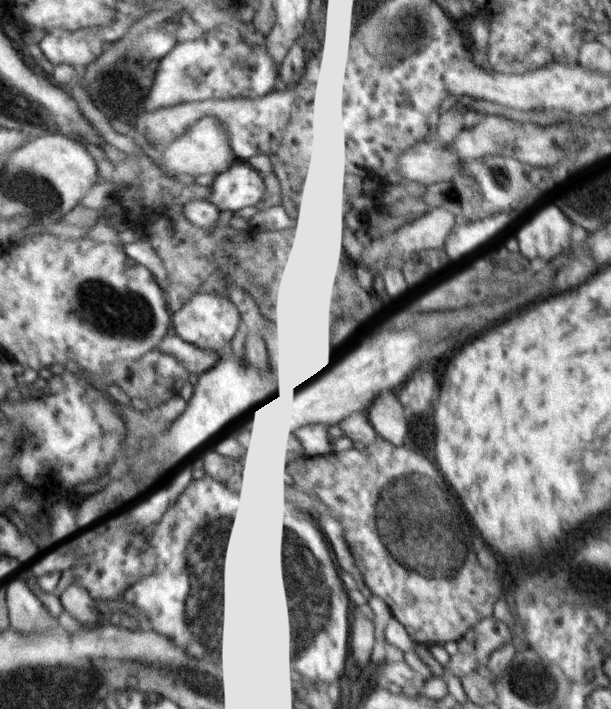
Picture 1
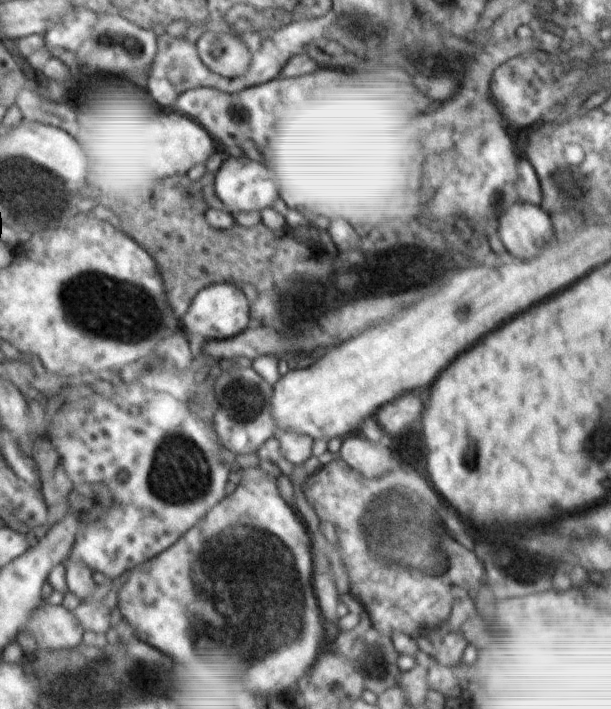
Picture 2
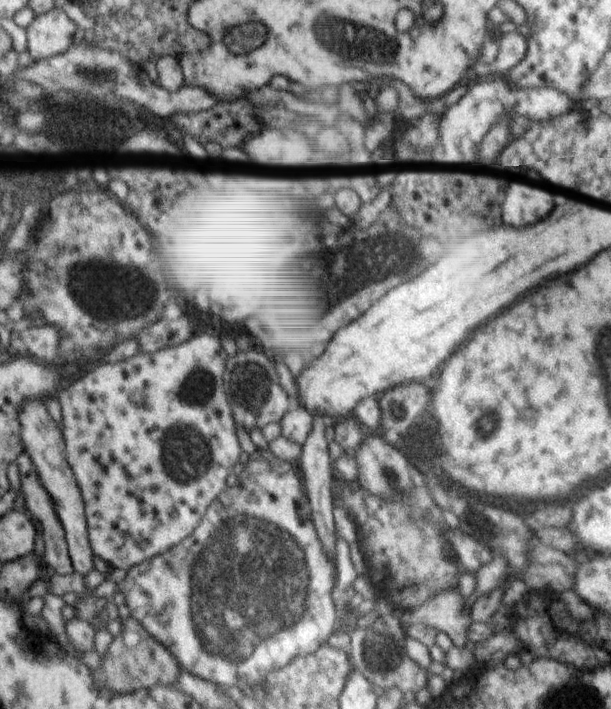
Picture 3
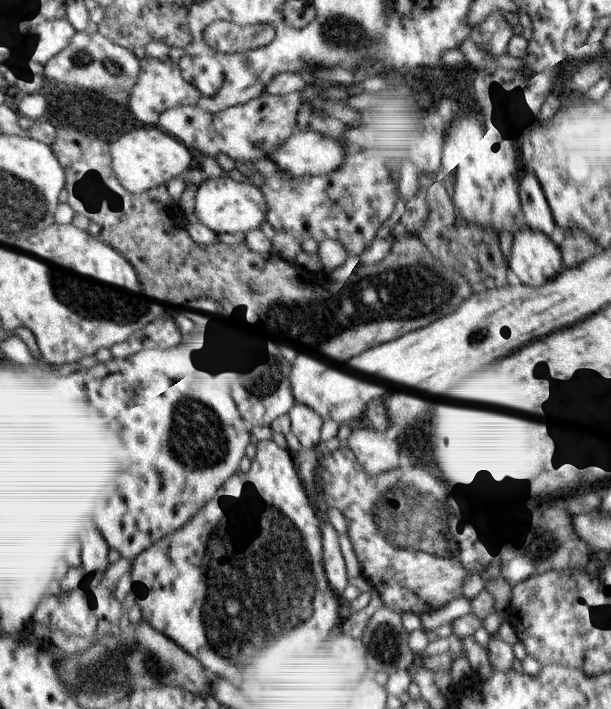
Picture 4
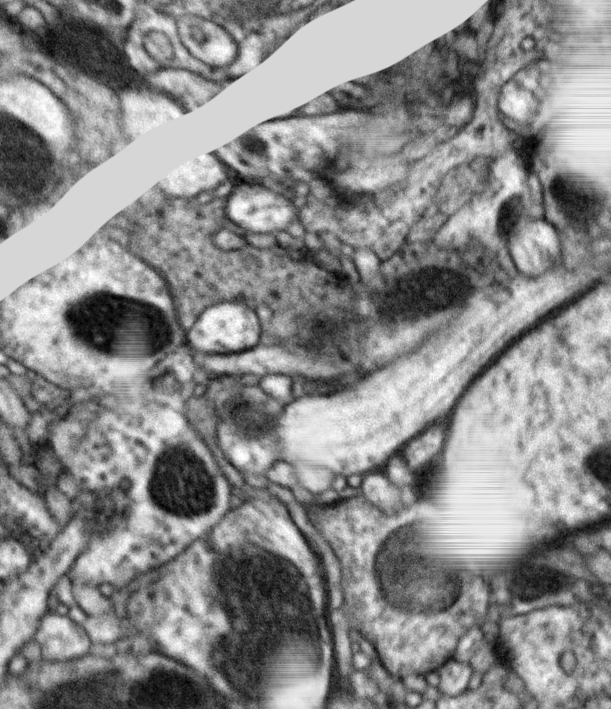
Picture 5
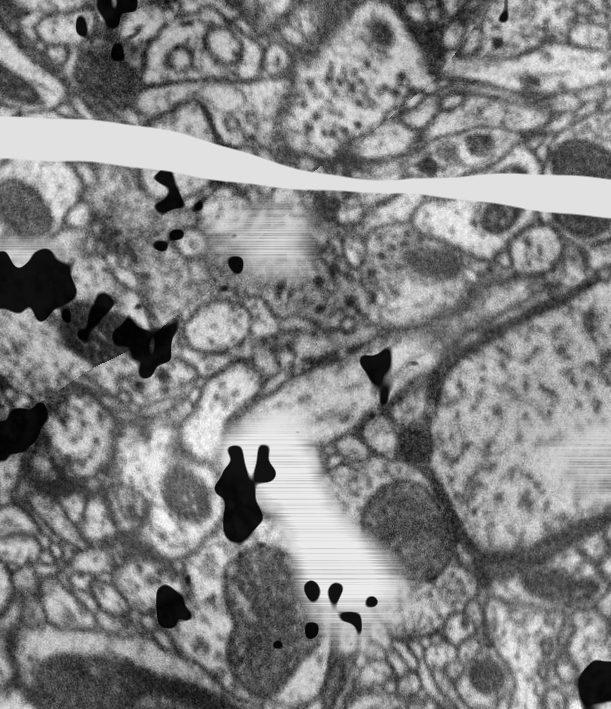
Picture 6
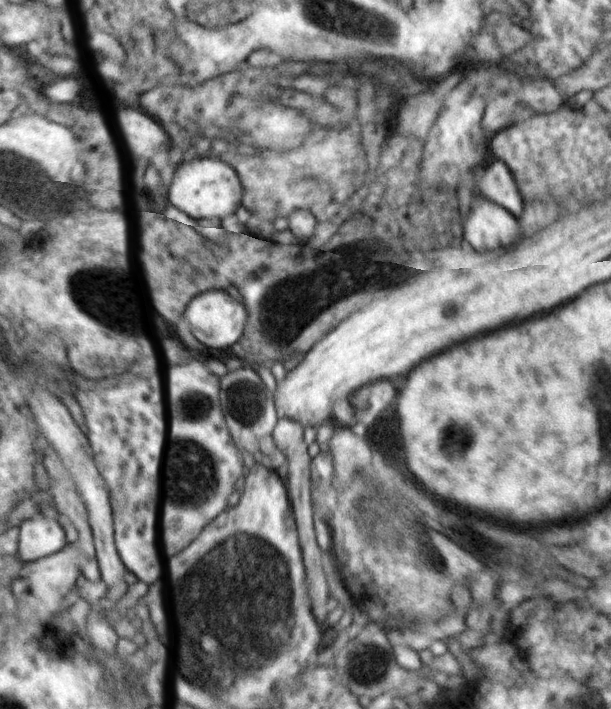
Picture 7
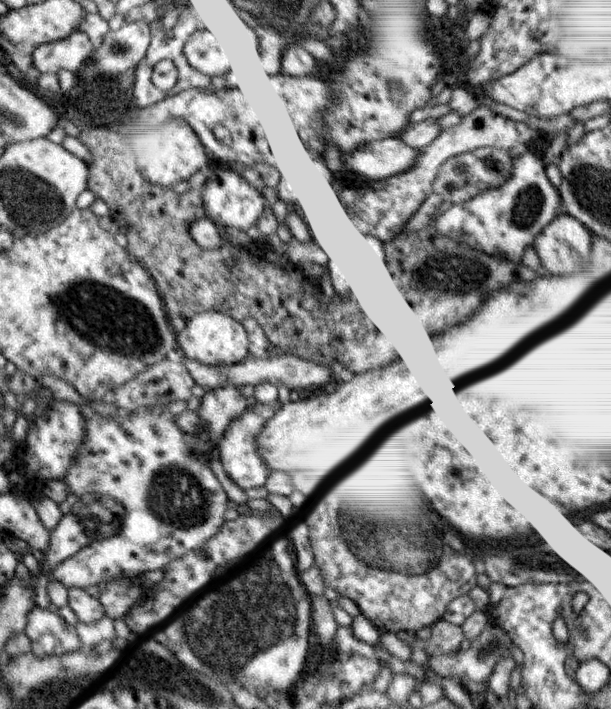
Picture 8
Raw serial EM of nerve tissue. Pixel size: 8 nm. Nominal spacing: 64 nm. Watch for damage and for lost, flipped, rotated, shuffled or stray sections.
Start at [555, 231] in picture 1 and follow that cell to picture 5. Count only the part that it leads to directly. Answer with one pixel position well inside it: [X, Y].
[535, 249]

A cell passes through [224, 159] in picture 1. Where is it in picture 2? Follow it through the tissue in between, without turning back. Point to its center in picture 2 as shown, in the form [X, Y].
[169, 146]

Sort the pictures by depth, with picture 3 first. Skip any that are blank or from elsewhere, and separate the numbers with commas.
3, 7, 4, 2, 5, 8, 6, 1

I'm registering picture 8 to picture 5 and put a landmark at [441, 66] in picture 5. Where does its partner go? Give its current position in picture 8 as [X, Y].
[427, 57]

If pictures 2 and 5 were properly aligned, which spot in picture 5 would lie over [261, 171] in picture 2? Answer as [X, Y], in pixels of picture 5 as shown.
[278, 198]

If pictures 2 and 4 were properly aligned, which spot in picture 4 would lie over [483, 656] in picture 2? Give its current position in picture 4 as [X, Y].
[494, 639]

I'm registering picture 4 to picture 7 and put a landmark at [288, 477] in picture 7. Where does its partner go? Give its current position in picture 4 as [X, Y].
[301, 461]

